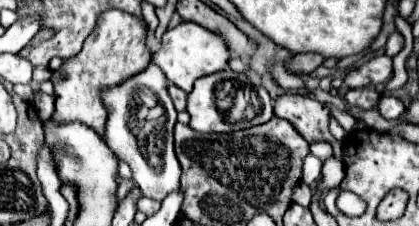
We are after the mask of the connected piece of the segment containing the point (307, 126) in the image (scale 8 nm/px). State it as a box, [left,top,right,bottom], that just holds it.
[274,94,344,160]

